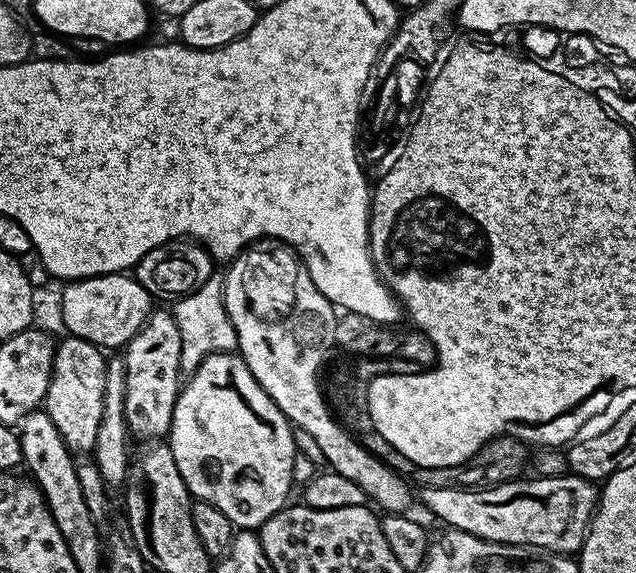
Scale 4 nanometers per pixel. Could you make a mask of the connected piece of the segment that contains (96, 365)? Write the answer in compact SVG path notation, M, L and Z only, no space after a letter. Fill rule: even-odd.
M70 335L64 338L64 341L60 340L55 347L45 412L49 419L53 419L53 427L61 431L61 439L65 439L72 454L87 455L94 450L97 443L97 427L101 427L108 358L100 346L85 339Z

